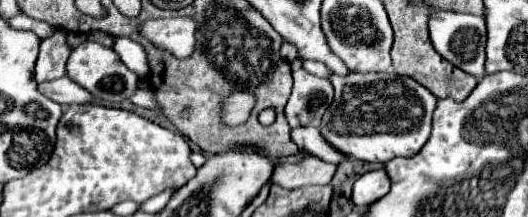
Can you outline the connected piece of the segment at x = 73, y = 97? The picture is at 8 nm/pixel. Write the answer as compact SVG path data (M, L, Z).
M61 77L55 81L47 81L47 83L39 83L37 89L51 101L69 107L75 103L89 103L93 101L93 97L77 83L73 83L69 77Z

